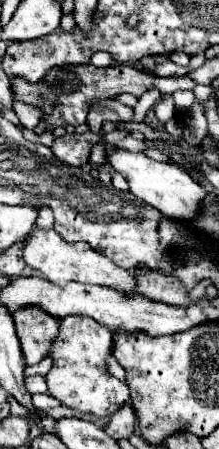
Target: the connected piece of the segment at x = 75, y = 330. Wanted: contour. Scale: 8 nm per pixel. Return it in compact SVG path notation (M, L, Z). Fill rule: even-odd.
M69 316L59 324L59 336L51 344L53 366L49 370L47 386L49 394L61 400L65 406L85 414L107 416L109 410L121 408L129 400L129 388L107 370L107 358L111 354L113 332L105 330L99 322L85 316Z

